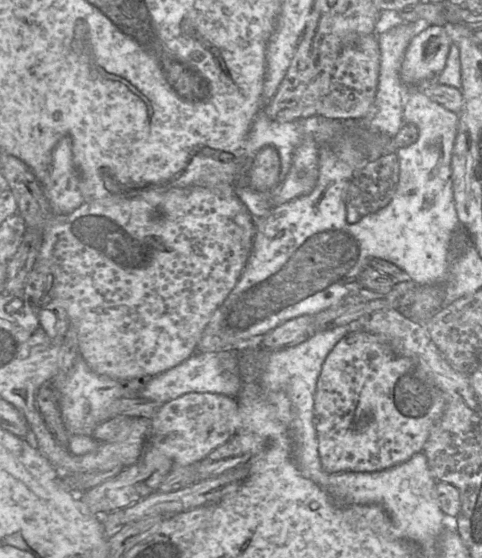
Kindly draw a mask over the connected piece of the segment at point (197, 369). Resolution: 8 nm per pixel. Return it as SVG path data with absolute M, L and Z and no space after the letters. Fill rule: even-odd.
M225 352L194 353L176 367L145 380L138 397L165 403L187 393L213 393L236 398L241 389L237 376L240 357Z

